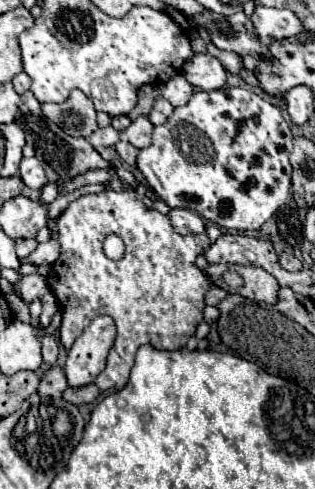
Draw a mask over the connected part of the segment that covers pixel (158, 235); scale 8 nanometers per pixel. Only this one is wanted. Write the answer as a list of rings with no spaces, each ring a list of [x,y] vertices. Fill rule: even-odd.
[[[127,188],[125,192],[105,190],[101,194],[85,194],[77,198],[59,216],[53,238],[61,242],[61,256],[55,260],[55,264],[51,264],[47,282],[63,308],[63,322],[59,328],[61,344],[65,348],[71,348],[71,344],[89,326],[89,322],[101,314],[109,314],[117,324],[117,338],[109,352],[107,366],[99,374],[99,382],[95,380],[95,386],[99,390],[109,390],[109,388],[121,390],[127,384],[135,352],[139,346],[153,344],[155,348],[163,350],[183,348],[189,336],[195,334],[197,324],[203,322],[205,294],[213,286],[213,282],[205,272],[197,268],[195,258],[207,246],[211,246],[207,234],[181,236],[179,232],[175,232],[167,216],[159,214],[157,210],[145,210],[143,202],[135,198],[135,190],[131,188]],[[107,234],[117,234],[125,242],[125,256],[121,260],[109,260],[105,256],[103,240]]]

